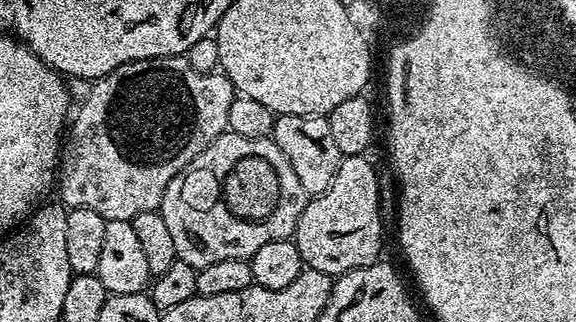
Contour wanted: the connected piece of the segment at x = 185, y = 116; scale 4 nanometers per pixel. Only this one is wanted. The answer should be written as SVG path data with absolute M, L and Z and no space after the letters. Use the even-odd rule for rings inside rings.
M186 55L162 56L122 64L88 87L91 89L79 113L78 108L74 113L69 128L71 141L62 145L57 169L57 196L59 192L58 199L68 209L97 210L97 214L107 221L130 221L137 218L137 214L156 211L163 203L169 182L173 182L173 178L185 171L197 154L227 131L229 106L237 95L231 79L219 70L198 72L191 68L187 59Z

